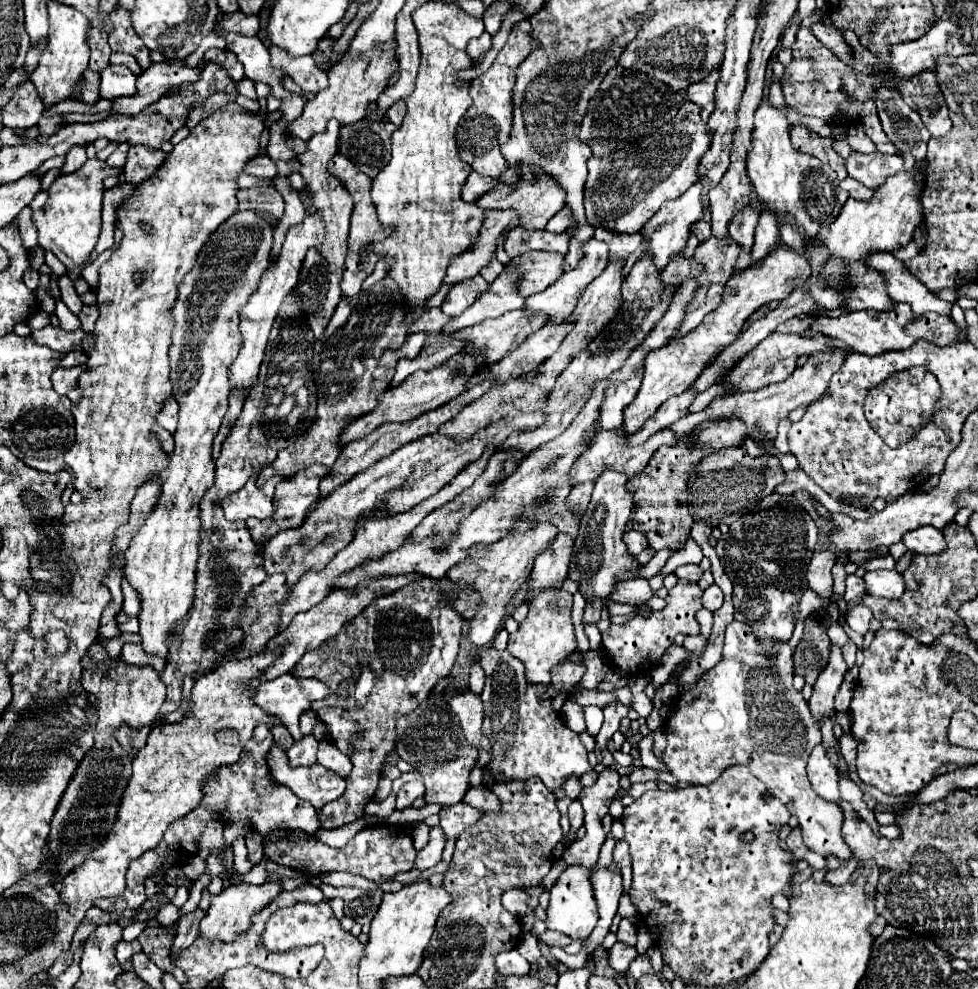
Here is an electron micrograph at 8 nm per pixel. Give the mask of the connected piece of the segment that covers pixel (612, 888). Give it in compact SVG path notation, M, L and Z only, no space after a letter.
M604 867L604 869L598 869L596 873L592 873L590 883L592 883L594 899L598 903L600 919L598 919L598 925L594 927L594 931L590 933L590 937L584 941L588 957L602 945L606 933L610 931L612 919L618 911L618 901L620 901L622 891L624 891L620 871L612 869L612 867Z

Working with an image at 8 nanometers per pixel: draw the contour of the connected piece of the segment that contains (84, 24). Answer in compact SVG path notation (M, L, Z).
M50 1L48 3L48 13L50 13L50 29L48 29L48 47L44 49L40 63L36 71L30 75L32 83L36 85L38 97L44 103L44 109L54 107L60 101L66 101L72 97L74 85L78 83L82 71L86 69L90 49L86 45L86 33L90 27L90 21L76 9Z

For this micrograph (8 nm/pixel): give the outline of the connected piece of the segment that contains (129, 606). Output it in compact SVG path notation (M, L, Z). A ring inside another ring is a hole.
M124 579L122 581L122 591L124 591L124 613L130 617L136 617L140 611L140 599L138 593L130 587L130 583Z

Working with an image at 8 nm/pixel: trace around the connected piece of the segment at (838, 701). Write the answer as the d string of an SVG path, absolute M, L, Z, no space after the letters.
M844 681L835 696L835 710L837 712L848 711L851 701L851 695L853 695L855 685Z

